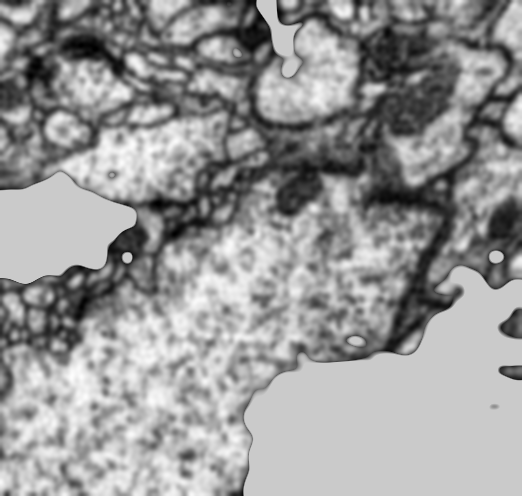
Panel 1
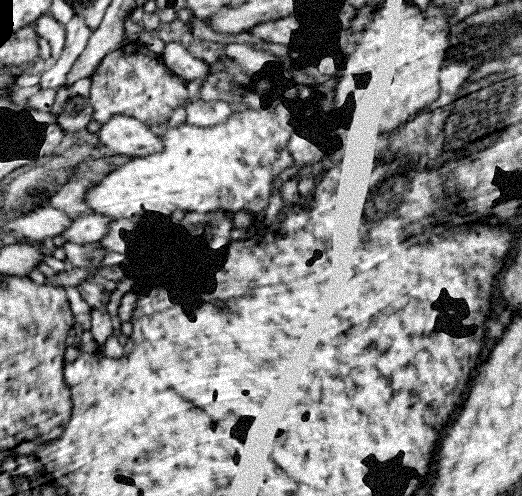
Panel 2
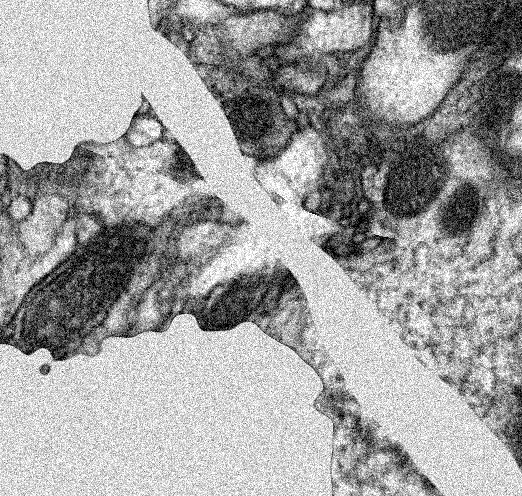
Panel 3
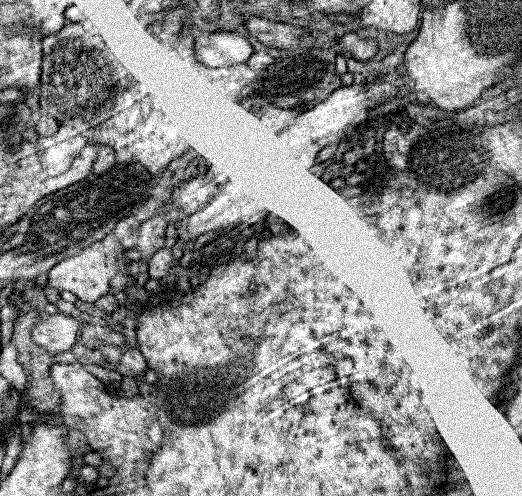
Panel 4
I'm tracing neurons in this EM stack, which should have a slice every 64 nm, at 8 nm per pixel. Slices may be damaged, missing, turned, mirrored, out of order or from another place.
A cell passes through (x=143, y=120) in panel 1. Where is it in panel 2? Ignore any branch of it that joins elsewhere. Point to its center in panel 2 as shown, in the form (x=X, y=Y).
(x=201, y=112)

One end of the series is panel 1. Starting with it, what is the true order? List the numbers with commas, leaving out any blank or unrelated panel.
1, 2, 3, 4

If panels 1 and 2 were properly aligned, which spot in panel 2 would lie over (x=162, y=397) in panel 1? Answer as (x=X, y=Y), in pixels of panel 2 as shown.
(x=235, y=400)

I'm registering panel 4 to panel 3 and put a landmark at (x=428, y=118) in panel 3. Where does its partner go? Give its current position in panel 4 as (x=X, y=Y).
(x=462, y=110)

